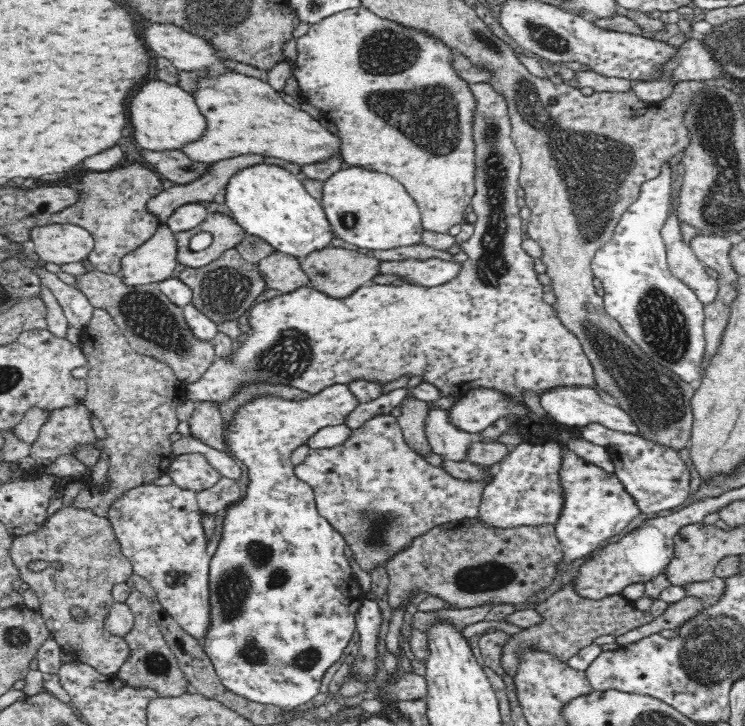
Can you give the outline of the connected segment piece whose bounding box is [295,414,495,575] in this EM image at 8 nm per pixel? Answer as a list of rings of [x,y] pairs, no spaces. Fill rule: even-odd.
[[[390,414],[374,416],[374,418],[366,420],[365,424],[362,424],[360,428],[352,429],[352,434],[338,446],[332,446],[332,448],[310,448],[309,452],[306,460],[295,467],[295,474],[297,478],[306,482],[313,489],[320,516],[325,518],[325,520],[332,525],[332,528],[337,530],[339,534],[344,537],[345,544],[347,544],[348,548],[352,551],[352,559],[369,575],[372,575],[372,570],[385,567],[388,560],[392,560],[392,558],[395,558],[399,553],[410,548],[415,542],[416,536],[426,534],[433,526],[441,525],[456,519],[476,517],[486,488],[495,480],[494,465],[482,465],[482,473],[484,473],[484,477],[486,478],[482,478],[482,480],[466,481],[455,478],[449,473],[442,471],[440,468],[435,468],[430,465],[407,444],[396,418]]]

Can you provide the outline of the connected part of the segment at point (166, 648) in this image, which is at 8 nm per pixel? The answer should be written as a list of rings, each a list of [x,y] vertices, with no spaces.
[[[138,591],[132,592],[126,598],[125,605],[134,616],[134,624],[132,628],[125,634],[125,646],[129,646],[131,655],[120,668],[117,677],[124,684],[133,687],[134,689],[152,689],[156,691],[156,695],[162,698],[178,698],[188,693],[189,681],[180,667],[176,655],[170,649],[170,645],[163,637],[162,631],[154,618],[151,602],[148,597]]]

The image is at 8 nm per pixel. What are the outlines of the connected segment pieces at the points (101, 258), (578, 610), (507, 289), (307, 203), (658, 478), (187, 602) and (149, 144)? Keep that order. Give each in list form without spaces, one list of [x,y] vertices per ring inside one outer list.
[[[132,162],[126,166],[114,166],[108,172],[84,172],[78,178],[76,204],[52,214],[52,223],[70,223],[87,230],[95,240],[87,259],[102,272],[119,274],[125,254],[140,246],[162,224],[160,216],[150,211],[149,203],[163,190],[162,179],[150,166]]]
[[[574,580],[568,581],[544,601],[534,605],[533,610],[541,618],[536,624],[522,629],[519,633],[508,634],[500,655],[500,666],[507,675],[514,676],[518,666],[517,654],[530,645],[540,647],[568,661],[580,649],[594,644],[594,640],[604,635],[620,636],[630,630],[650,624],[655,619],[649,610],[639,610],[632,600],[622,593],[604,598],[590,599],[576,591]]]
[[[478,82],[470,84],[472,93],[478,99],[478,108],[476,108],[476,116],[474,116],[474,141],[476,141],[476,194],[471,200],[471,206],[474,208],[474,213],[477,219],[474,225],[473,234],[465,241],[457,244],[458,248],[464,254],[468,255],[466,261],[461,264],[459,275],[453,278],[450,282],[438,286],[420,286],[416,284],[405,283],[404,285],[382,285],[371,282],[364,284],[357,288],[344,298],[332,298],[326,293],[312,287],[301,286],[295,288],[292,292],[281,293],[280,296],[275,296],[270,300],[263,301],[256,304],[249,309],[250,317],[249,323],[255,330],[253,335],[250,335],[248,340],[239,348],[235,354],[235,359],[230,360],[227,358],[216,358],[212,366],[198,379],[196,382],[186,384],[187,398],[196,401],[214,401],[219,404],[224,398],[228,398],[236,386],[242,381],[252,380],[268,380],[273,382],[281,382],[284,384],[291,384],[305,390],[310,394],[320,392],[325,386],[331,384],[345,384],[347,385],[354,379],[376,379],[382,383],[388,383],[402,376],[403,374],[422,374],[424,381],[432,382],[440,390],[442,396],[456,392],[456,388],[474,388],[478,387],[498,389],[504,393],[508,393],[512,399],[523,401],[520,392],[522,390],[533,390],[539,396],[543,390],[560,386],[560,385],[580,385],[584,387],[596,388],[595,376],[591,362],[586,358],[582,350],[579,340],[574,334],[568,332],[565,326],[562,326],[559,318],[556,318],[555,312],[551,305],[542,301],[542,295],[547,290],[546,287],[538,283],[536,279],[537,273],[532,268],[532,259],[527,252],[524,252],[521,247],[523,241],[520,237],[520,226],[522,226],[522,219],[520,219],[518,208],[518,192],[519,176],[521,171],[521,158],[518,154],[515,143],[512,140],[512,128],[510,113],[508,113],[508,101],[506,95],[500,93],[494,85],[486,82]]]
[[[258,163],[236,171],[226,183],[224,203],[248,235],[264,239],[276,251],[301,258],[332,244],[324,208],[303,187],[301,176],[281,166]]]
[[[591,423],[579,431],[582,438],[608,450],[615,466],[615,476],[636,499],[643,517],[655,516],[662,510],[670,511],[684,504],[690,496],[692,488],[690,468],[674,448],[631,433],[607,428],[599,423]]]
[[[149,483],[124,492],[108,510],[107,518],[113,526],[122,553],[131,562],[133,572],[152,583],[162,608],[192,636],[201,638],[209,621],[209,560],[206,533],[202,518],[205,513],[198,504],[197,492],[170,486]]]
[[[162,80],[142,82],[128,100],[128,120],[136,142],[148,150],[179,150],[185,142],[196,140],[205,128],[205,118],[198,110],[192,95],[178,84]]]

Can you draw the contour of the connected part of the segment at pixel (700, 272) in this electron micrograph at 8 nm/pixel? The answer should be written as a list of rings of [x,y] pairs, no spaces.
[[[673,189],[669,204],[669,216],[660,227],[666,247],[667,265],[676,279],[680,279],[704,304],[708,304],[718,292],[718,281],[708,275],[705,264],[696,257],[682,237],[678,217],[679,194],[674,194]]]

